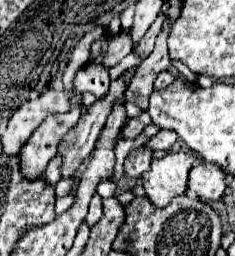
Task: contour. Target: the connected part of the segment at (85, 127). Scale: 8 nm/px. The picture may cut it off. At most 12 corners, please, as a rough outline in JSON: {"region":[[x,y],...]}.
{"region":[[136,67],[112,81],[66,133],[58,153],[64,155],[62,177],[70,177],[90,155],[110,115],[110,107],[124,95]]}

